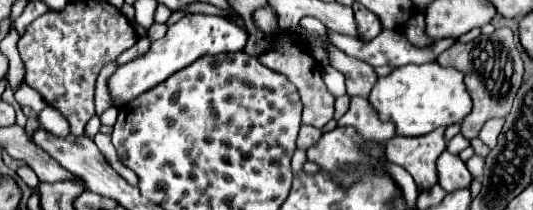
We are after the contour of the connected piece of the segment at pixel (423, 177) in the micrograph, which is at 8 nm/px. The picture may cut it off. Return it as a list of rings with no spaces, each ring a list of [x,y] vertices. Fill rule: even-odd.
[[[436,129],[422,137],[392,137],[386,141],[386,157],[390,163],[404,167],[416,181],[418,193],[438,183],[436,159],[446,149],[444,129]]]

